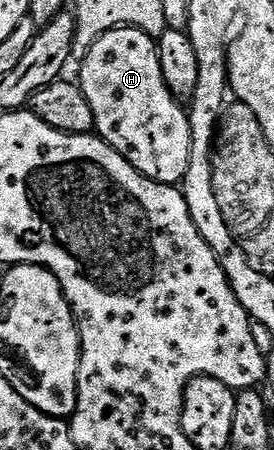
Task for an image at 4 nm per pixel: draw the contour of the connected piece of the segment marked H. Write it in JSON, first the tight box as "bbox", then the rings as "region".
{"bbox":[79,28,193,185],"region":[[[113,28],[109,32],[97,37],[97,41],[87,49],[84,53],[85,61],[81,64],[81,80],[79,79],[79,87],[81,92],[87,98],[87,102],[93,111],[93,122],[95,125],[96,135],[114,148],[114,150],[125,157],[137,171],[151,180],[156,180],[158,184],[176,185],[178,182],[184,181],[185,171],[189,169],[189,155],[191,154],[191,146],[193,145],[193,127],[189,125],[189,112],[181,109],[178,97],[169,91],[167,82],[163,78],[163,70],[161,69],[161,59],[157,57],[157,40],[144,32],[141,28]]]}

